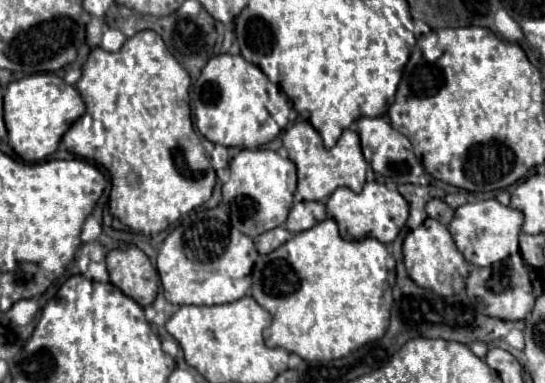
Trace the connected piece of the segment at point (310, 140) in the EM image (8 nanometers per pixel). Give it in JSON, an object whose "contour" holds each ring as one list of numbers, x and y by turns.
{"contour":[[299,120,283,132,283,146,287,148,289,158,297,166,299,184,297,184,295,200,325,200,339,186,347,186,353,192,361,192,361,188,365,184,367,162,363,158,361,144,359,144,359,138,357,138,355,130,345,130,341,134,341,138,337,140,337,144,331,150,327,150,323,146,317,130,307,120]]}

